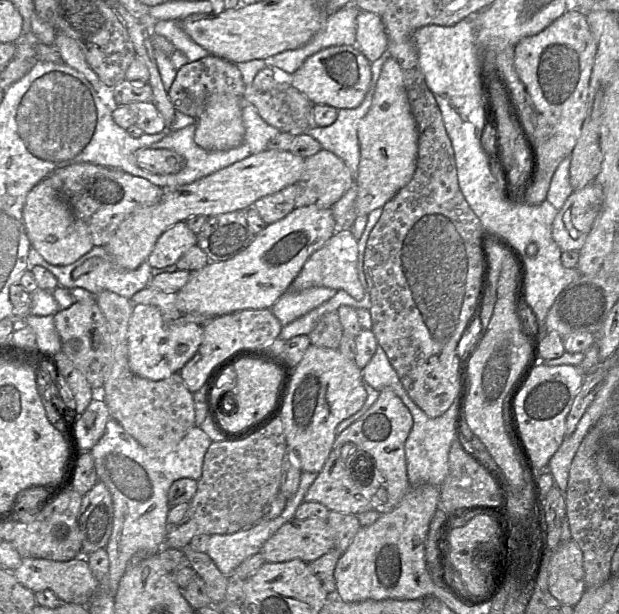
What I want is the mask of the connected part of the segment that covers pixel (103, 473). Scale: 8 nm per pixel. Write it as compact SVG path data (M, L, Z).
M113 418L106 423L105 433L90 450L94 458L98 481L105 484L113 501L113 526L109 541L105 547L109 559L110 593L115 597L119 582L135 555L153 556L165 546L168 530L167 515L170 509L168 491L176 480L191 478L198 481L202 475L204 456L212 443L209 436L200 427L194 426L186 436L173 448L151 451L143 448Z

